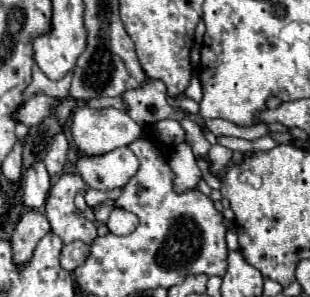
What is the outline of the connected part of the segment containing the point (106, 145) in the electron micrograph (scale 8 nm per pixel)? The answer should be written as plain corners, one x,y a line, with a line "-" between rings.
86,104
72,112
72,140
80,154
104,154
120,146
128,146
142,132
124,110
102,108
94,110

